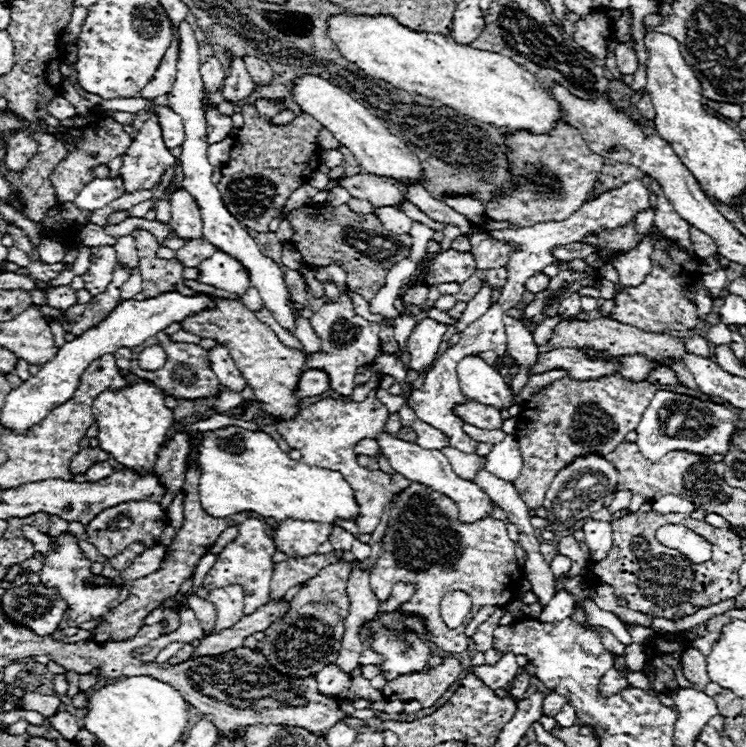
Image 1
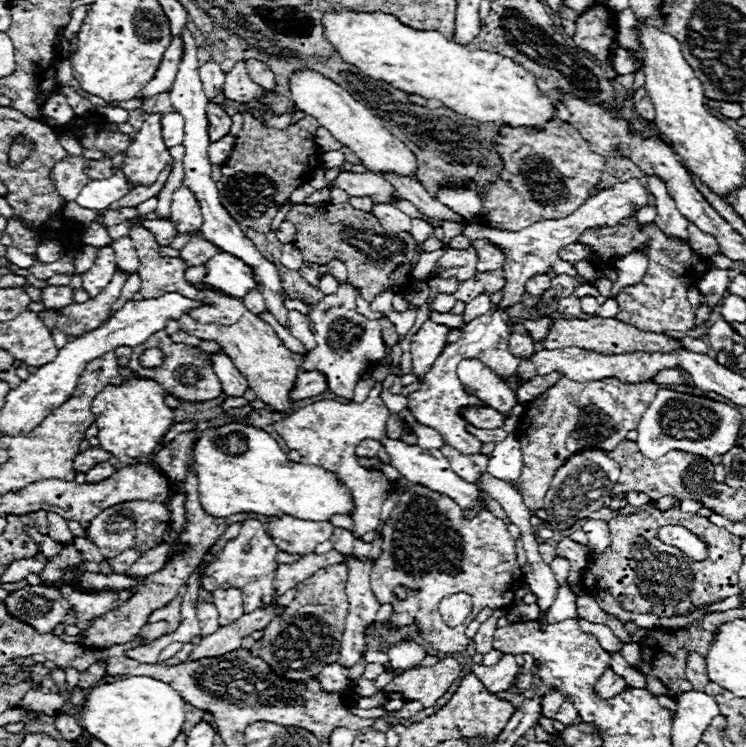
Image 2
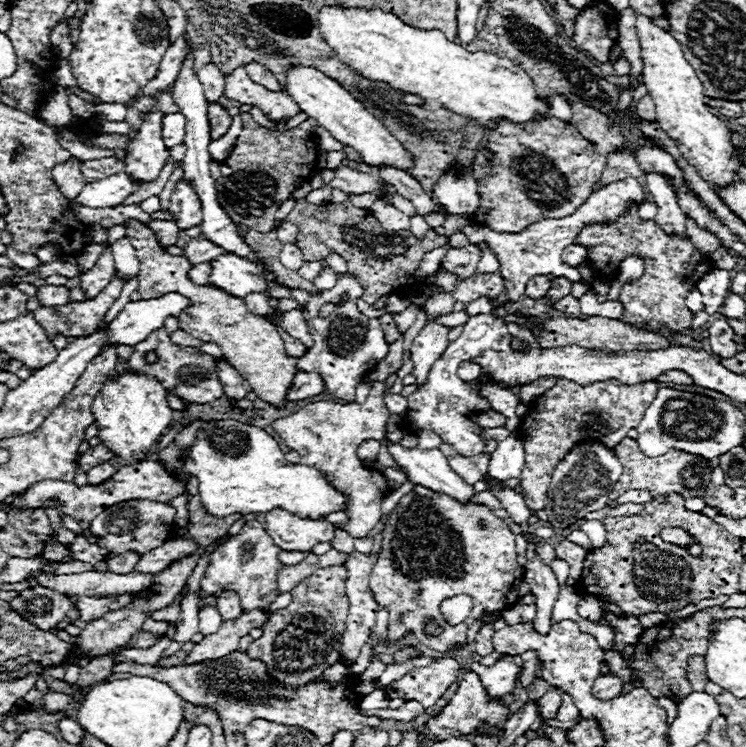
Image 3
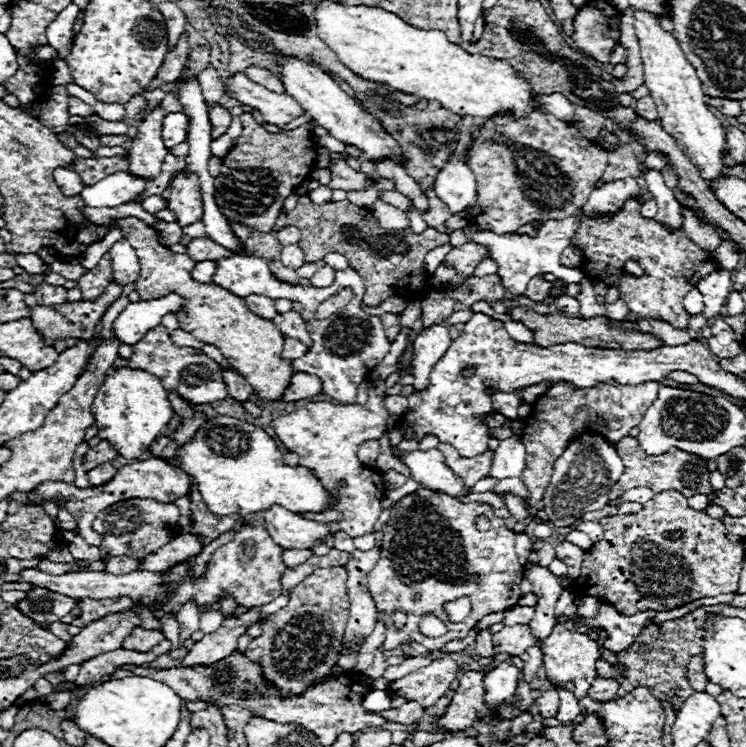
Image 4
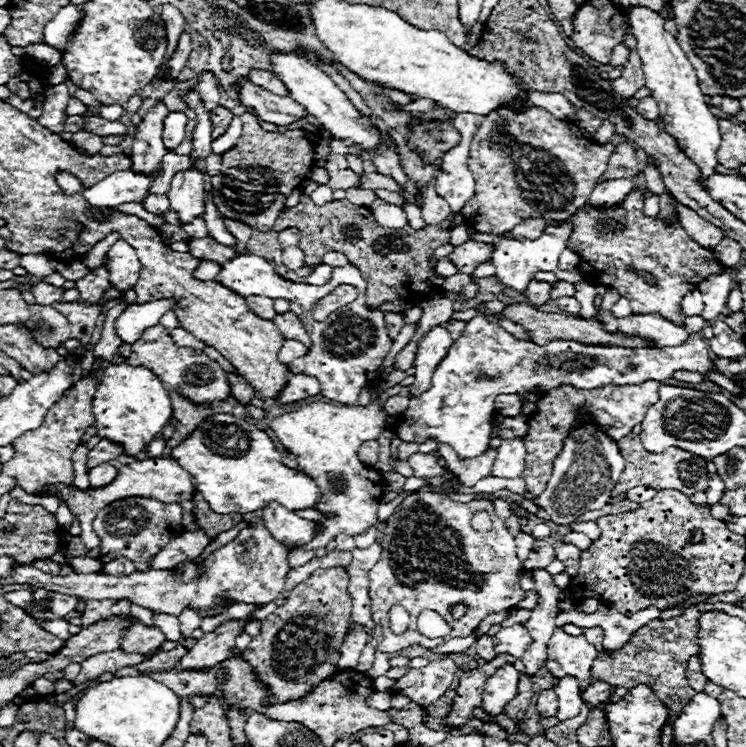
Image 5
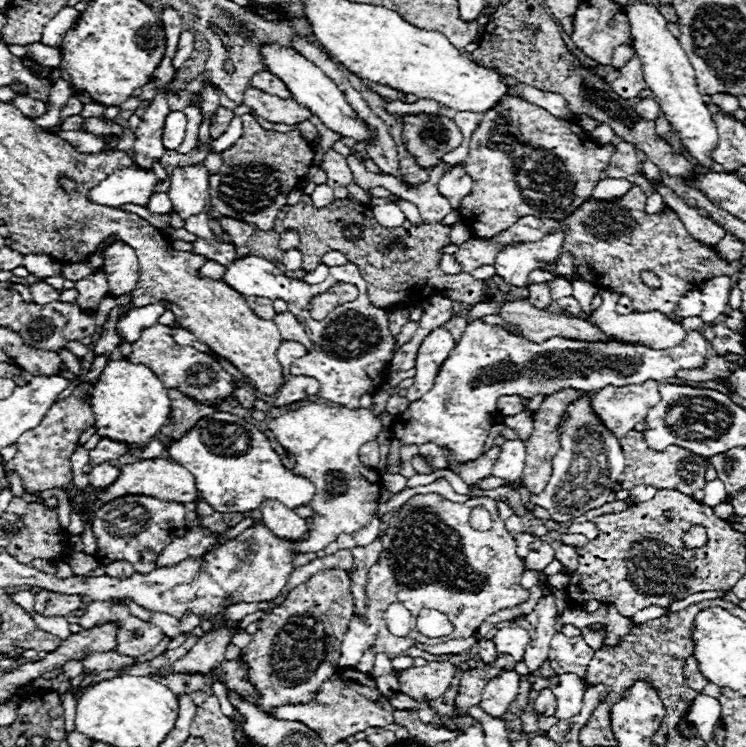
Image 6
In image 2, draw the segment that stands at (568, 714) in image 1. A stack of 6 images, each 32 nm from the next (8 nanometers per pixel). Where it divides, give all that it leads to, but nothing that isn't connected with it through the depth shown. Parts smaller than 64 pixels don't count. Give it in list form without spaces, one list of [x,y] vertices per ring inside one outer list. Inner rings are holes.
[[[566,700],[566,702],[562,704],[562,708],[560,708],[560,712],[556,714],[554,720],[562,722],[562,724],[566,724],[566,726],[572,726],[572,724],[578,720],[578,712],[576,712],[576,708],[570,704],[570,700]]]

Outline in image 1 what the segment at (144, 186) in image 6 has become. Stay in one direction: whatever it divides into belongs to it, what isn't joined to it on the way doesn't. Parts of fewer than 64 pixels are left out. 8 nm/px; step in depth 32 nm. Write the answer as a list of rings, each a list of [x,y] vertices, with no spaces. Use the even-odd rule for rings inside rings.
[[[120,176],[116,180],[96,178],[90,184],[86,184],[72,202],[80,210],[98,210],[98,208],[104,208],[108,202],[120,198],[122,194],[124,194],[124,186]]]

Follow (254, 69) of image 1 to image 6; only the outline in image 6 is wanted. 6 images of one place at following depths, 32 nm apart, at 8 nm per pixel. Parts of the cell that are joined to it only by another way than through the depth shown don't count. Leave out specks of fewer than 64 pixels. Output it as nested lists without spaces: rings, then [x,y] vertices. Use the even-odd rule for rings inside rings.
[[[256,72],[252,76],[252,84],[256,88],[262,88],[264,92],[270,92],[270,94],[276,94],[276,96],[282,96],[282,98],[290,98],[290,90],[282,84],[282,80],[278,76],[274,76],[272,72]]]

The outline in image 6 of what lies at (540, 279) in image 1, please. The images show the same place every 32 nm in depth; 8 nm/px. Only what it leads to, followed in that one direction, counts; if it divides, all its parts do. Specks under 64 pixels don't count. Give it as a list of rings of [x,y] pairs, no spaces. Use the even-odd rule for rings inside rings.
[[[530,284],[528,286],[528,300],[536,308],[546,308],[552,302],[552,298],[550,298],[550,286],[548,284]]]

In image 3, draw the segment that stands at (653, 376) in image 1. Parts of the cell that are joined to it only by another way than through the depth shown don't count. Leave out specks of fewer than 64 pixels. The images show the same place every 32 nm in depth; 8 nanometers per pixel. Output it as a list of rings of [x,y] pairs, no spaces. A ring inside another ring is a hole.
[[[670,370],[670,372],[664,372],[664,376],[660,374],[658,376],[658,382],[674,382],[674,384],[692,384],[694,380],[684,374],[684,372],[676,372],[676,370]]]

